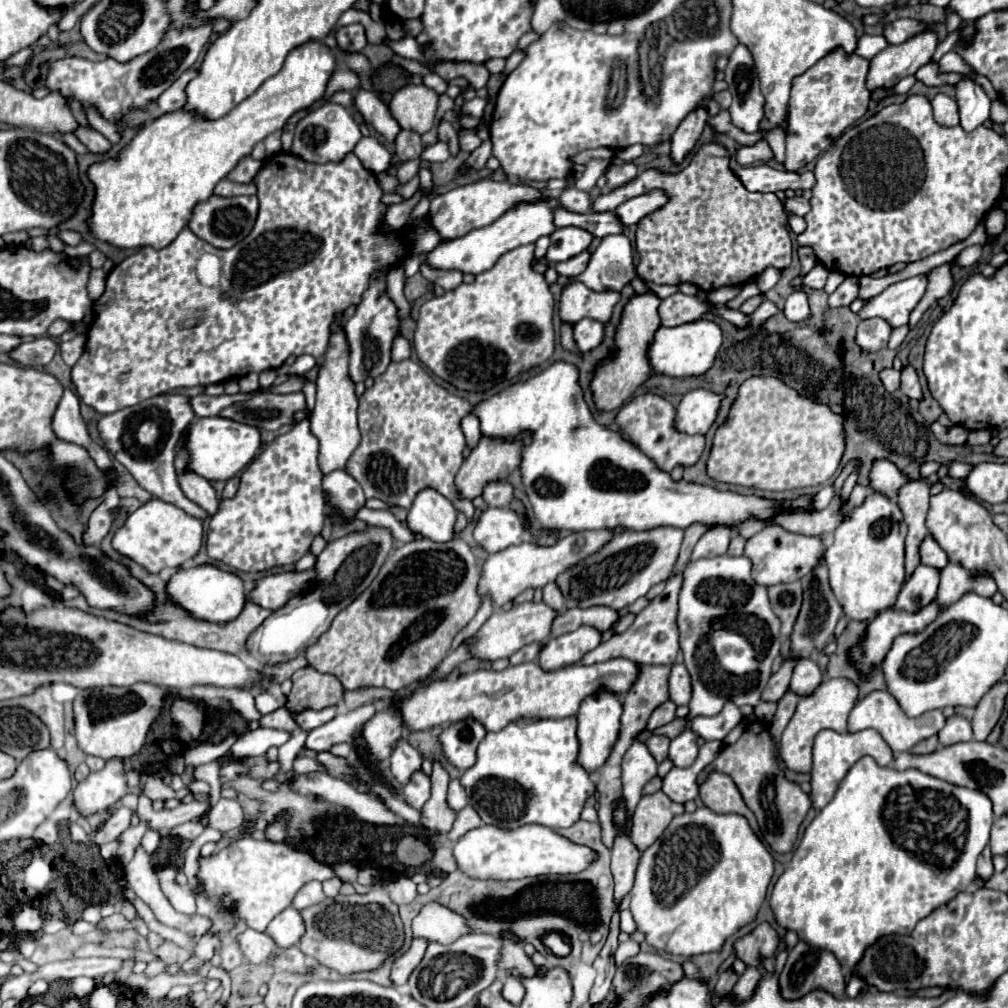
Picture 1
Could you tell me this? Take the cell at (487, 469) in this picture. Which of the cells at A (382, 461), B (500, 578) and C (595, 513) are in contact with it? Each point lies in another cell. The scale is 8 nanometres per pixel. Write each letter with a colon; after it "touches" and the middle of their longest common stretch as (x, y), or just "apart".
A: touches (456, 484)
B: apart
C: touches (498, 437)

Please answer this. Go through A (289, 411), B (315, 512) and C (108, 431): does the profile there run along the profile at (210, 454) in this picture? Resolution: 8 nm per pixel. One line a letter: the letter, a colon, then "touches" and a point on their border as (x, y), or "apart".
A: touches (240, 422)
B: touches (252, 460)
C: touches (190, 423)

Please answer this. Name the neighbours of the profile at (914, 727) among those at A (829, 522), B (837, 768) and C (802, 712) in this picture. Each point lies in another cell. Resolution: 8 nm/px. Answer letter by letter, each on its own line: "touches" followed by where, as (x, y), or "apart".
A: apart
B: touches (878, 733)
C: touches (849, 713)

